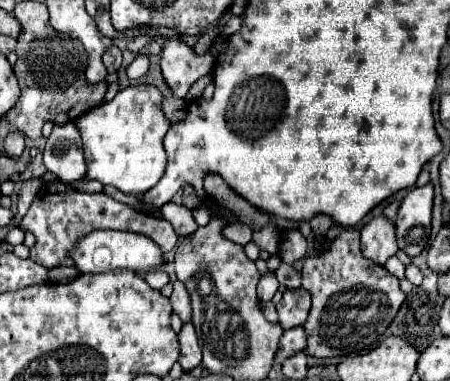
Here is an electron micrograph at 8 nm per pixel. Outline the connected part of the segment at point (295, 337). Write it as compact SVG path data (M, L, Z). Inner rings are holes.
M292 327L288 331L284 331L284 335L280 337L280 345L276 351L276 363L282 363L284 359L296 355L298 351L306 349L306 333L302 327Z

